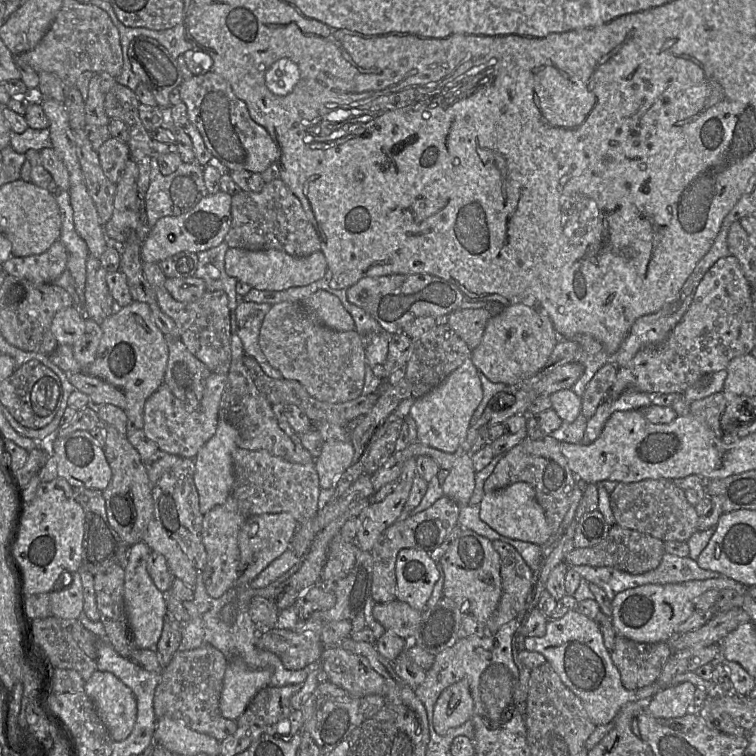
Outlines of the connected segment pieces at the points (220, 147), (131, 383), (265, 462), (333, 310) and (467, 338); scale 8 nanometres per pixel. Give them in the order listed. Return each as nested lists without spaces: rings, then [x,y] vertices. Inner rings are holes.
[[[208,71],[183,80],[179,86],[187,117],[199,131],[205,147],[223,171],[249,171],[261,174],[277,162],[278,148],[268,131],[250,116],[246,103],[237,98],[231,85],[219,74]]]
[[[133,301],[130,305],[116,308],[114,313],[101,324],[102,339],[97,351],[96,359],[87,368],[82,368],[75,359],[73,346],[58,345],[56,350],[49,355],[51,362],[69,375],[75,373],[87,373],[105,380],[121,389],[126,397],[125,413],[128,418],[127,434],[132,434],[144,427],[144,406],[148,398],[155,393],[164,383],[164,377],[168,364],[169,350],[165,335],[155,324],[150,305],[144,302]]]
[[[239,447],[233,451],[232,460],[234,484],[229,498],[203,515],[203,543],[207,563],[199,573],[212,598],[221,597],[236,585],[240,561],[238,533],[249,517],[266,513],[289,513],[300,524],[314,517],[322,504],[315,462],[292,463],[266,450],[254,451]]]
[[[318,290],[302,300],[303,307],[325,326],[337,331],[355,330],[352,316],[339,298],[326,290]]]
[[[485,308],[456,309],[444,322],[473,350],[481,343],[487,322],[493,315]]]

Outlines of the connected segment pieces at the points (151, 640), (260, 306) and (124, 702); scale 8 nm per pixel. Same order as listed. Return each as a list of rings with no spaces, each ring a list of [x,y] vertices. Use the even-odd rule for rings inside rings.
[[[144,541],[130,546],[128,564],[125,568],[124,608],[132,639],[140,649],[156,648],[168,610],[167,595],[155,586],[147,571],[147,561],[151,552],[151,548]]]
[[[240,301],[236,307],[237,333],[242,341],[246,355],[252,356],[262,370],[271,378],[283,378],[280,371],[273,368],[267,361],[259,346],[259,333],[265,315],[272,305],[251,301]]]
[[[96,670],[85,682],[84,692],[112,740],[125,740],[136,722],[137,702],[132,690],[113,673]]]

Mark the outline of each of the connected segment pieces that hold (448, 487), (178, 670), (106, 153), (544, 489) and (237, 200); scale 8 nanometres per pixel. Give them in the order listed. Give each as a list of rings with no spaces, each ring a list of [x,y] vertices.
[[[465,453],[449,471],[449,475],[442,485],[444,495],[459,506],[468,505],[475,489],[475,475],[471,453]]]
[[[210,644],[193,650],[178,650],[163,669],[161,681],[154,695],[156,718],[169,717],[182,721],[188,728],[204,733],[222,742],[238,729],[237,722],[224,718],[219,709],[227,657]]]
[[[111,137],[97,151],[105,176],[117,184],[130,159],[130,148],[127,143]]]
[[[551,435],[537,440],[525,438],[498,461],[485,481],[484,491],[493,492],[517,482],[526,482],[534,488],[536,500],[545,513],[547,523],[552,532],[556,533],[569,510],[575,488],[574,473],[561,452],[560,442]]]
[[[280,178],[265,183],[260,192],[245,192],[242,190],[240,193],[233,195],[231,214],[231,225],[224,238],[224,242],[226,242],[230,248],[246,250],[277,249],[295,257],[309,256],[321,250],[320,237],[308,219],[300,200]]]

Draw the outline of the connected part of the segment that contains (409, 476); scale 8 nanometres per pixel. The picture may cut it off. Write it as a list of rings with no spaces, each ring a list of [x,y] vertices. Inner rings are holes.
[[[410,458],[404,463],[397,490],[383,501],[372,503],[360,513],[355,540],[360,549],[371,552],[382,533],[398,520],[416,475],[416,458]]]

